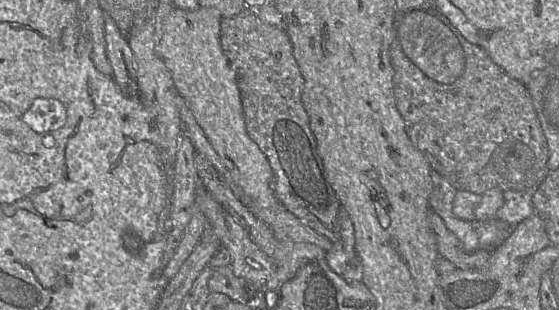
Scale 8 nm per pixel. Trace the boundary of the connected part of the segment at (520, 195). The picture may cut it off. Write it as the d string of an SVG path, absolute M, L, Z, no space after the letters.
M508 190L504 192L504 203L494 219L503 220L513 226L530 218L535 209L532 204L533 190Z

